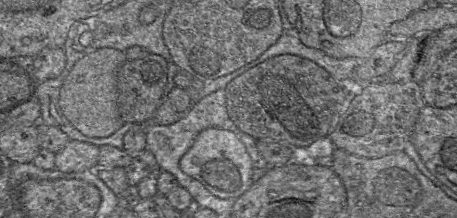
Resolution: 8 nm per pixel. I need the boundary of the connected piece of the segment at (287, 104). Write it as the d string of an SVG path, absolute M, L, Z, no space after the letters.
M282 54L266 59L265 61L248 69L241 75L231 80L226 85L224 90L226 95L226 108L228 116L242 132L252 136L256 140L280 142L289 145L292 148L306 148L318 139L329 136L341 116L346 112L351 99L356 96L350 95L343 87L343 84L331 76L324 68L306 58L291 54Z

